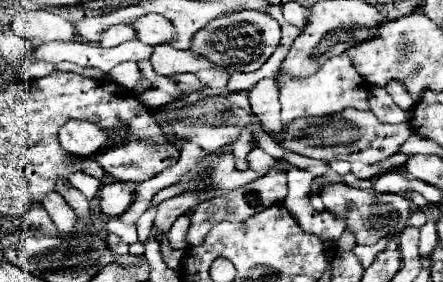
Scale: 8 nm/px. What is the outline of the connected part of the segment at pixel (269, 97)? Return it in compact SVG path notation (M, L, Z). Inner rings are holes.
M265 78L253 86L249 92L249 102L253 112L259 116L263 128L269 132L269 136L283 146L281 142L281 132L283 124L279 120L279 90L273 78Z

